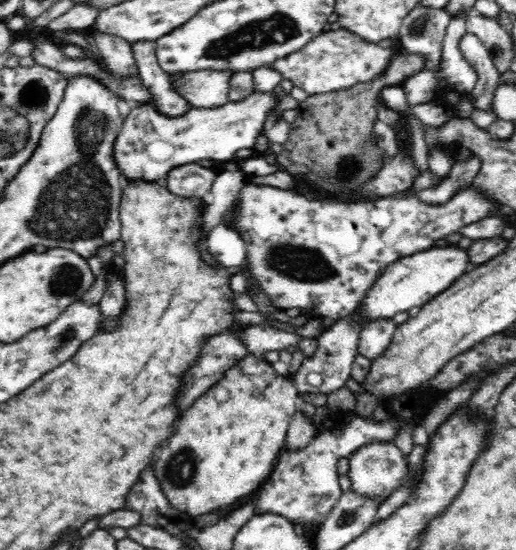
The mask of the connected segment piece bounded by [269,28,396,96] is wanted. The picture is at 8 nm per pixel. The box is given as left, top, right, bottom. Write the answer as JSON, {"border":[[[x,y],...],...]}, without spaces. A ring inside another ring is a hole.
{"border":[[[330,29],[316,36],[298,52],[276,60],[269,68],[280,72],[282,77],[292,81],[294,86],[305,91],[308,96],[329,94],[382,76],[391,64],[395,52],[392,48],[382,48],[378,44],[364,42],[350,30]]]}

